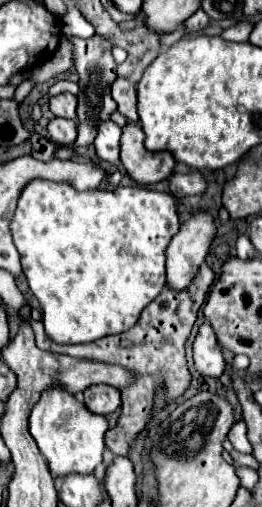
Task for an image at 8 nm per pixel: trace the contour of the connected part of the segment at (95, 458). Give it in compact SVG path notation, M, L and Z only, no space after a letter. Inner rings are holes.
M59 386L49 388L41 394L41 400L33 408L29 420L31 436L35 438L55 478L63 478L67 474L93 474L95 468L103 462L107 428L109 426L105 416L89 412L85 404L75 400L73 394Z

